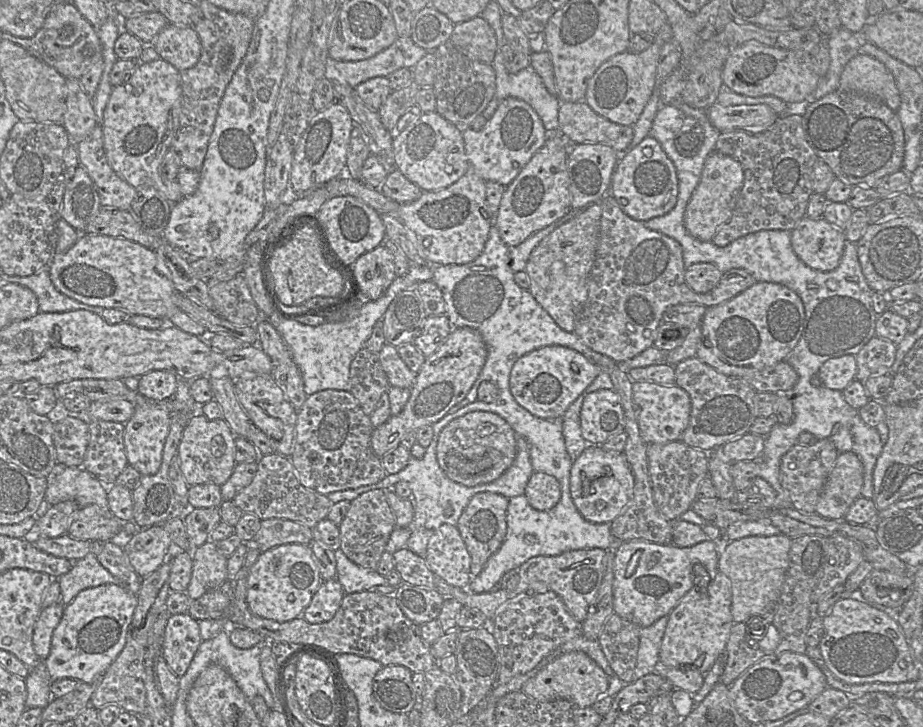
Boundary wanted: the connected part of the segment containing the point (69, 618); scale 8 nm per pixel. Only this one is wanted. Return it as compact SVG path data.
M103 584L82 590L71 603L65 605L63 616L52 636L51 652L44 660L52 681L72 678L91 683L114 662L124 648L128 628L138 602L137 594L115 584Z

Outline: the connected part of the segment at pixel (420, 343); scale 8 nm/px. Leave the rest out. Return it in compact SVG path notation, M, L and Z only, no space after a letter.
M447 315L428 316L413 344L425 357L429 357L441 347L452 330L453 326Z

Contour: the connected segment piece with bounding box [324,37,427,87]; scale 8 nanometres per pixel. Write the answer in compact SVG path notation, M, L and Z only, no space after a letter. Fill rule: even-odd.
M411 37L400 38L374 56L358 61L328 60L324 77L345 81L351 87L374 78L388 77L400 68L412 69L427 51L416 45Z

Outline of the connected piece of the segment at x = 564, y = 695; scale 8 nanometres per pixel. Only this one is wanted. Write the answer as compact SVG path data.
M571 651L547 664L523 685L521 691L538 701L565 699L578 708L585 708L591 707L595 701L605 695L608 686L609 677L593 659L582 651Z

